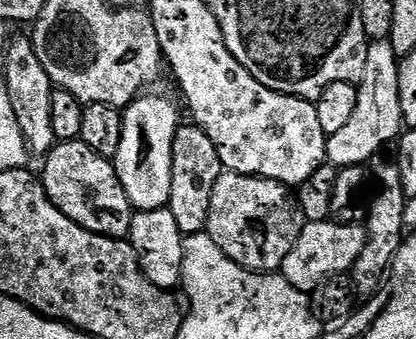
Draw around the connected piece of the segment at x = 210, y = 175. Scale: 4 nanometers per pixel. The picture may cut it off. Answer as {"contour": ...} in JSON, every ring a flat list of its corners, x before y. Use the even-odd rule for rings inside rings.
{"contour":[[182,125,174,133,172,145,172,168,170,169,170,201,168,208,174,213,174,221,178,221,178,229,182,236,199,235,208,224,210,193,222,174,218,149,214,149,214,141,206,137,206,133,195,125]]}

